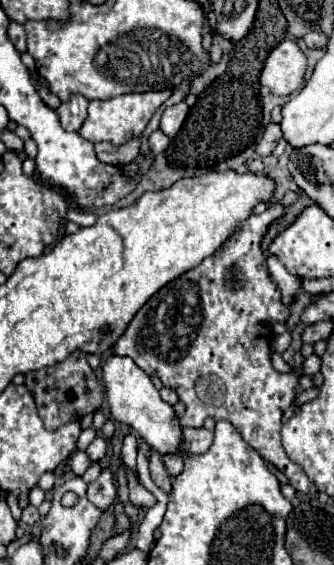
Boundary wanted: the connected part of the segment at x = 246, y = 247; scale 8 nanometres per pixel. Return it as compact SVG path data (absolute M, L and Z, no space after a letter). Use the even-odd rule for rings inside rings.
M288 192L282 202L270 206L262 214L252 214L246 218L230 238L208 258L204 258L196 268L188 270L186 274L178 276L176 280L168 282L162 290L158 290L134 316L128 330L116 342L114 350L118 356L128 356L134 360L138 368L142 368L148 376L156 376L162 380L164 386L170 386L178 392L178 398L186 404L186 412L180 418L182 426L200 428L202 422L210 416L214 420L228 420L240 432L242 440L252 446L268 464L276 466L284 472L290 480L294 490L304 494L318 494L312 480L298 468L296 462L288 458L282 448L280 428L282 428L282 414L292 406L292 400L298 396L296 386L300 376L298 374L282 374L272 368L270 364L270 338L272 332L266 324L272 322L286 322L288 310L280 302L280 290L270 280L266 258L260 250L262 236L266 228L282 216L282 206L296 200L296 194ZM212 378L218 378L220 384L210 384Z

